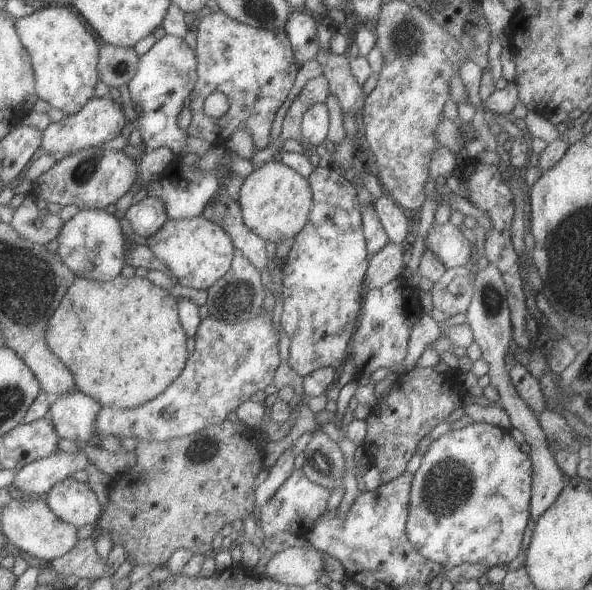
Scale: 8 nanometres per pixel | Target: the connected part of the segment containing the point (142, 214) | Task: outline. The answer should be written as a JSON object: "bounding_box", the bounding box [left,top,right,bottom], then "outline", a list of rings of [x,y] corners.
{"bounding_box":[123,196,171,239],"outline":[[[147,196],[123,213],[131,224],[132,232],[145,239],[154,236],[171,219],[163,198]]]}

